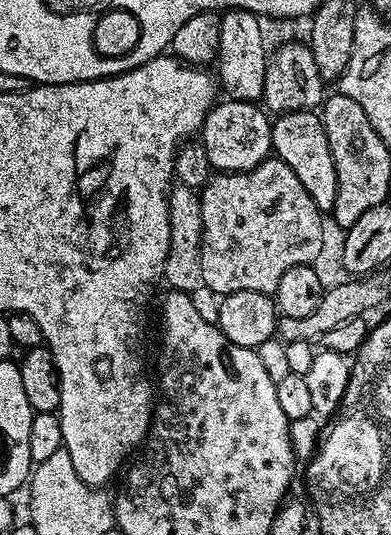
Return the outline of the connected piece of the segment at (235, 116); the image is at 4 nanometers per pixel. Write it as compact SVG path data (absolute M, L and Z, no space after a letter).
M240 99L216 102L208 111L201 128L201 142L216 172L248 171L272 154L272 120L262 106Z

